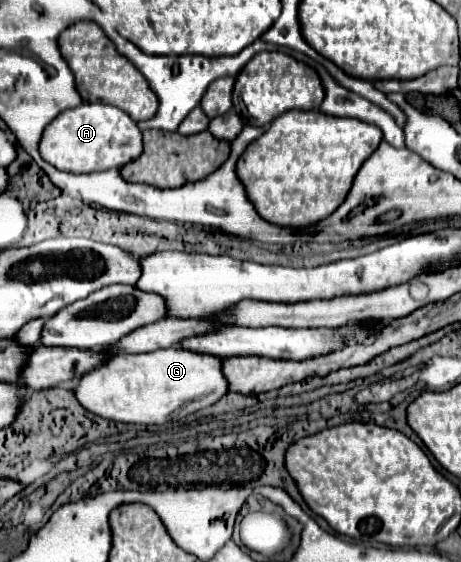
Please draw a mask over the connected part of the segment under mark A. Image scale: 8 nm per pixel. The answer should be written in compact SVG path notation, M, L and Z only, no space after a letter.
M82 103L58 115L44 131L40 141L40 155L50 165L70 173L106 171L124 167L142 155L142 131L122 109L102 103Z

